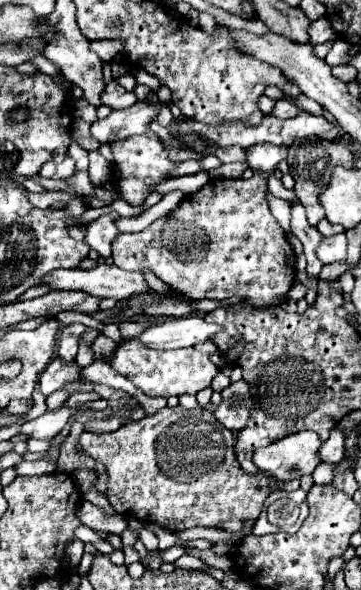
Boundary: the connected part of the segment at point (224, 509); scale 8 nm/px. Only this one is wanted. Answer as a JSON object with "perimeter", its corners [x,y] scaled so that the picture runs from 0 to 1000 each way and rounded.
{"perimeter":[[[499,688],[449,692],[427,705],[404,705],[382,715],[355,715],[316,736],[271,739],[227,732],[222,739],[222,756],[233,759],[233,766],[294,790],[294,844],[316,858],[316,864],[349,878],[382,878],[393,885],[438,888],[482,902],[504,902],[537,892],[609,892],[632,881],[709,881],[720,875],[731,847],[748,837],[748,803],[681,803],[654,780],[648,749],[648,732],[620,725],[582,695],[504,695]]]}

